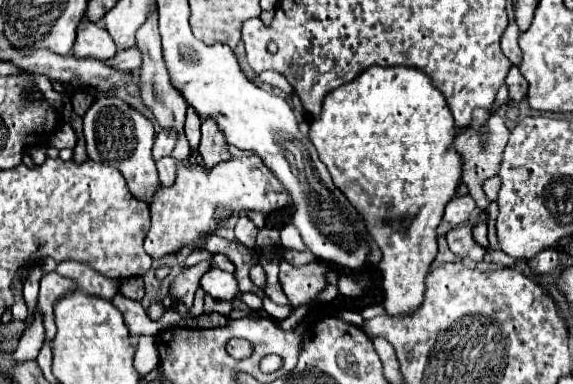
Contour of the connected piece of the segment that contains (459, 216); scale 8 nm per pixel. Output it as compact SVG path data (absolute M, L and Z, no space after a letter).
M463 195L463 197L453 197L447 207L445 207L445 215L443 215L443 221L447 221L449 225L457 227L459 223L467 221L469 215L475 211L475 201L469 197L469 195Z

